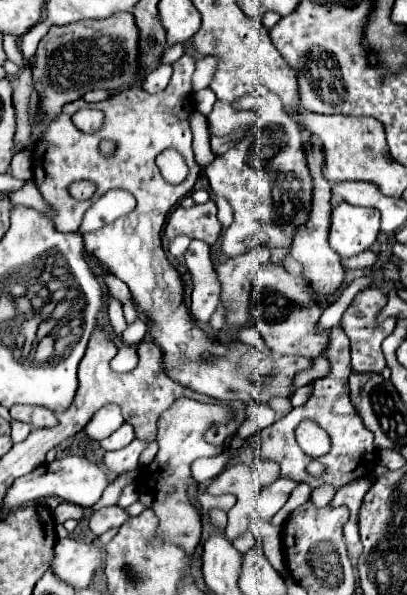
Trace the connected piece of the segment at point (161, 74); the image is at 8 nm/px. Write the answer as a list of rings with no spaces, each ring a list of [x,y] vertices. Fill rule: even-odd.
[[[160,65],[156,67],[146,79],[144,79],[144,89],[148,89],[148,93],[156,93],[156,91],[162,91],[168,83],[170,83],[170,77],[172,77],[172,67],[170,65]]]

